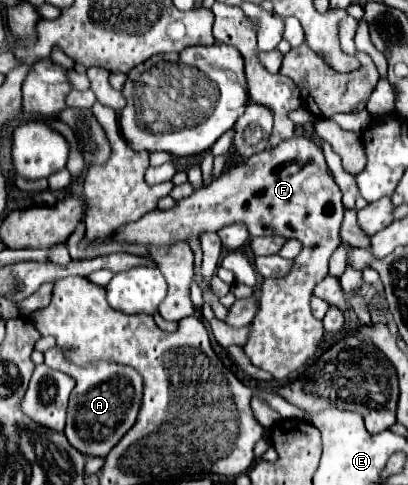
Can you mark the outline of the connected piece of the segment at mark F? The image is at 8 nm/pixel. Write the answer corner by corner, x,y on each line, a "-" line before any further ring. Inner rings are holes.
294,136
290,140
280,142
274,148
268,148
260,154
250,156
242,164
228,168
224,174
220,174
208,188
196,190
192,196
182,198
176,208
172,210
152,210
144,214
138,222
126,224
116,230
112,238
126,240
126,242
138,242
142,246
156,244
156,246
168,246
176,240
186,240
188,236
198,236
204,230
218,232
224,226
242,222
250,236
284,236
284,238
296,238
302,242
300,254
294,258
294,268
290,270
290,276
282,276
278,280
262,280
260,284
260,296
258,296
258,312
250,326
250,340
244,346
244,352
250,356
252,364
270,372
276,380
286,380
290,372
300,368
322,342
322,322
316,320
310,312
310,298
314,286
328,274
328,260
332,252
340,246
340,224
342,224
342,192
338,184
334,182
334,176
324,160
324,154
320,146
316,146
310,138

